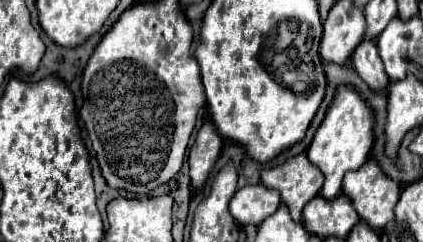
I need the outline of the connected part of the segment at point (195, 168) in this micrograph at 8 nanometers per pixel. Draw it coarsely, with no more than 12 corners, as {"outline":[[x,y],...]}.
{"outline":[[206,121],[190,149],[190,185],[202,189],[222,149]]}

